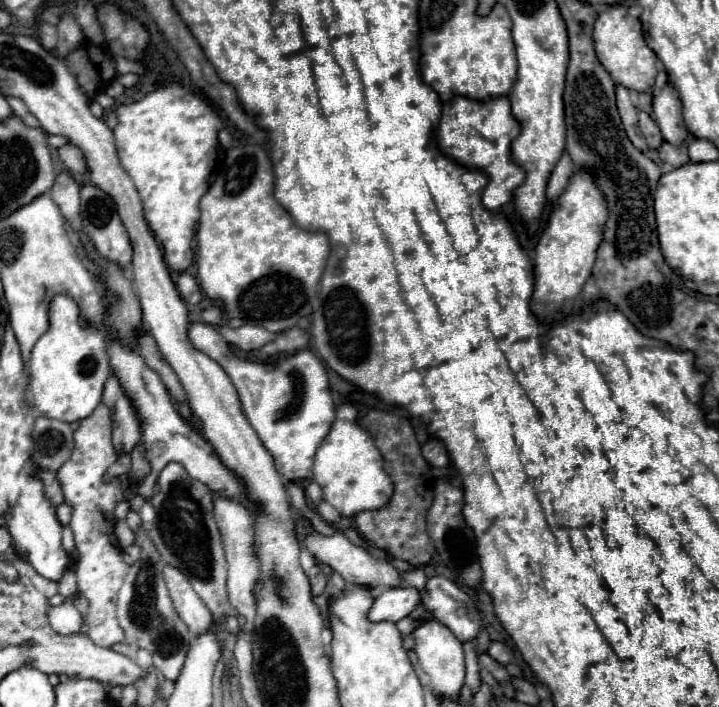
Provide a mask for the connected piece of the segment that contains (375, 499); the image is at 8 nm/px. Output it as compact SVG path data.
M352 405L338 407L336 421L316 451L312 479L322 487L324 499L344 517L352 517L366 509L380 509L388 503L392 495L392 483L382 469L382 455L374 445L374 439L358 425L356 409Z

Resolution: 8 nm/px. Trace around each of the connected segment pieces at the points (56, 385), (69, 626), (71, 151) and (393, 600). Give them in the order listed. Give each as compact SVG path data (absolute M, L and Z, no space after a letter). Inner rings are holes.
M56 295L50 303L50 329L36 341L30 361L30 403L42 415L66 423L86 419L102 401L104 383L110 377L106 341L96 327L80 327L78 307L68 295Z
M68 599L64 605L50 609L50 613L48 613L48 623L52 625L52 629L54 629L56 633L68 635L68 633L80 631L82 617L80 617L80 613L74 609L72 599Z
M72 143L62 145L62 147L58 149L58 157L60 157L60 161L64 163L66 169L70 169L70 171L74 171L74 173L84 173L84 171L86 171L84 155L82 155L82 151L80 151L76 145L72 145Z
M400 587L400 589L382 589L376 593L374 603L368 611L368 619L372 623L380 621L400 621L408 617L420 601L420 593L414 587Z

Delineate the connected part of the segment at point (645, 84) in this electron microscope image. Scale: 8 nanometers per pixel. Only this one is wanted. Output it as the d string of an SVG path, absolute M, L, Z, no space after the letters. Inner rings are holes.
M610 5L598 15L594 23L594 43L600 63L616 83L638 91L648 91L654 85L656 53L646 45L640 19L632 17L626 5Z

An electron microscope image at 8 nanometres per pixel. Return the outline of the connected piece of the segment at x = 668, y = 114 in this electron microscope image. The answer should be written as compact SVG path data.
M666 83L666 87L660 91L660 95L654 95L654 117L660 125L660 131L666 141L680 145L688 131L682 119L682 103L680 95L676 95L676 87L672 83Z

